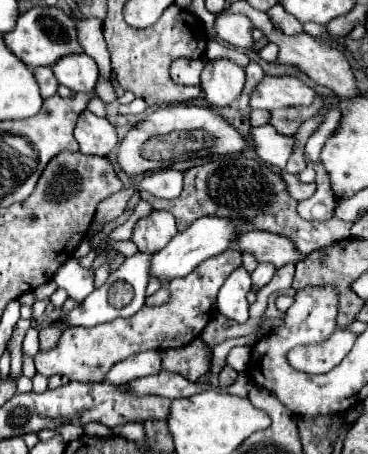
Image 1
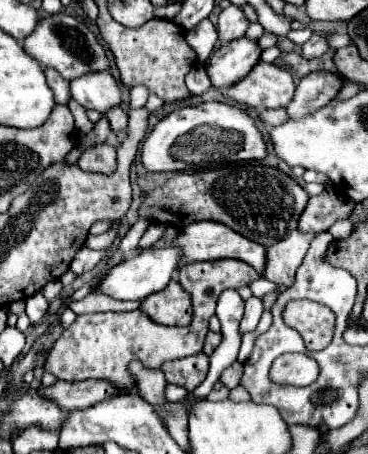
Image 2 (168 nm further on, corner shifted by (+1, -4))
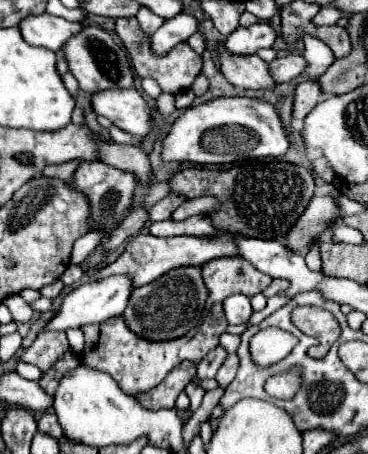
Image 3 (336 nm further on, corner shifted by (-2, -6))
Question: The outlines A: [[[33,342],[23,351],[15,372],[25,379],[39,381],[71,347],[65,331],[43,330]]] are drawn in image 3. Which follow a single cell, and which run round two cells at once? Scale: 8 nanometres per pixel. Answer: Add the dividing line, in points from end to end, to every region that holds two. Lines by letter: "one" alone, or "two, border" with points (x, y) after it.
A: two, border (22, 359), (33, 364), (42, 374)

